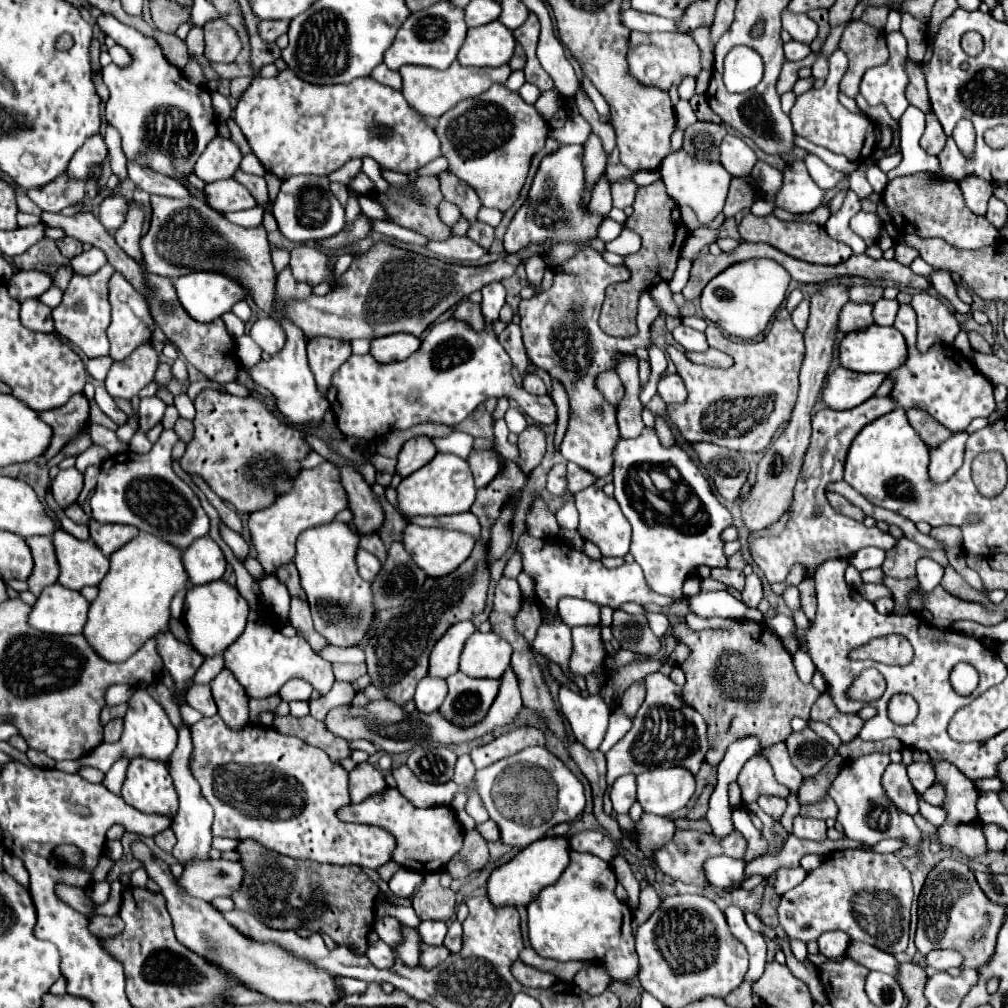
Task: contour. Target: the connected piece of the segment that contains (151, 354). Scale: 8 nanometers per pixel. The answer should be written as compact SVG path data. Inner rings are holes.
M143 342L131 356L113 362L105 380L105 388L113 398L133 398L143 386L153 382L159 368L159 354L151 342Z

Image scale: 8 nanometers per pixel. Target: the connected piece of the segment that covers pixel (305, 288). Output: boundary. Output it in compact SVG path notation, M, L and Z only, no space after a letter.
M287 266L277 280L277 292L279 298L307 298L311 294L311 286L305 282L299 282L293 278L291 268Z

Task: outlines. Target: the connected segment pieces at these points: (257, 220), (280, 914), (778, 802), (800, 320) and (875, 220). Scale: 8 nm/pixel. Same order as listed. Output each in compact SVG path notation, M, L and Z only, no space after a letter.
M253 206L249 210L239 210L239 212L229 212L225 214L225 218L237 226L243 226L243 228L255 228L263 222L263 208L259 206Z
M241 840L237 846L245 876L239 890L231 896L235 908L251 912L257 920L277 930L295 930L299 926L327 934L337 944L355 944L363 954L367 934L375 924L375 898L379 886L369 880L359 866L319 864L295 860L261 846L255 840Z
M761 796L757 802L765 810L765 814L769 814L775 822L779 822L779 818L783 816L783 812L787 808L787 802L783 798L775 798L775 796Z
M801 300L799 306L791 312L791 320L799 332L803 332L805 324L807 324L807 312L809 312L809 300Z
M861 210L851 218L849 226L855 234L859 234L865 240L865 244L875 244L881 230L881 218L877 214Z

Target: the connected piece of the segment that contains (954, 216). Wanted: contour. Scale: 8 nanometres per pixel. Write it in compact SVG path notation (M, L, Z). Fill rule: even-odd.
M913 174L891 180L883 190L883 202L893 220L901 216L915 228L913 232L917 232L917 236L941 238L959 250L979 250L995 244L995 240L999 238L999 232L985 216L971 214L971 210L963 202L957 182L939 180L933 174Z

